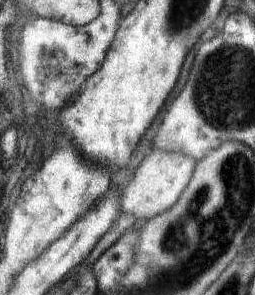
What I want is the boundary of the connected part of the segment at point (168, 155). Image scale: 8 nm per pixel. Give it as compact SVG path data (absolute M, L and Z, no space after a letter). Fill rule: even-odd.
M149 150L124 190L121 204L124 212L130 212L138 220L148 220L168 211L190 182L196 163L192 158L174 150Z

